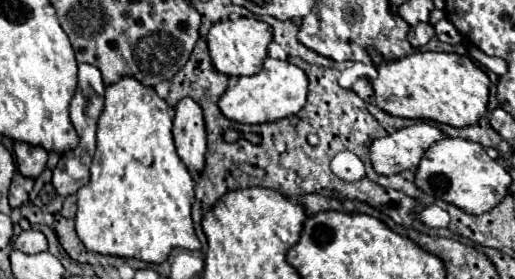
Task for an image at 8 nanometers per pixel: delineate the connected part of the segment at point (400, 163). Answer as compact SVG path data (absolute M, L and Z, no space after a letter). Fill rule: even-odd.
M416 122L408 128L396 130L394 134L372 142L372 166L378 174L384 176L398 174L404 170L416 170L424 152L440 138L444 138L444 134L428 122Z

